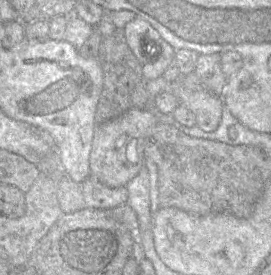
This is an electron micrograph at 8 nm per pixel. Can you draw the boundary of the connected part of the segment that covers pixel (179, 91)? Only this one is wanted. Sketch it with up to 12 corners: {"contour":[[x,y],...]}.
{"contour":[[163,76],[145,83],[154,105],[162,92],[173,93],[192,111],[195,125],[214,131],[223,100],[204,87],[190,89]]}

